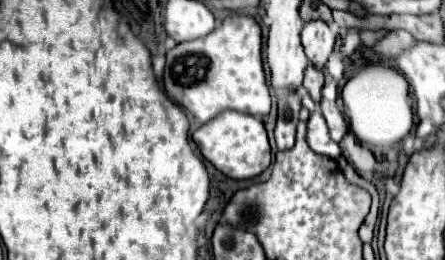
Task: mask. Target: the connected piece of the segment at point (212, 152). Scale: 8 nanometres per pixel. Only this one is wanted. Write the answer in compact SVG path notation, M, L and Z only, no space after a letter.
M236 111L220 113L210 123L196 129L192 133L192 141L196 143L202 157L230 179L252 179L260 175L272 161L264 123L246 113L236 113Z

